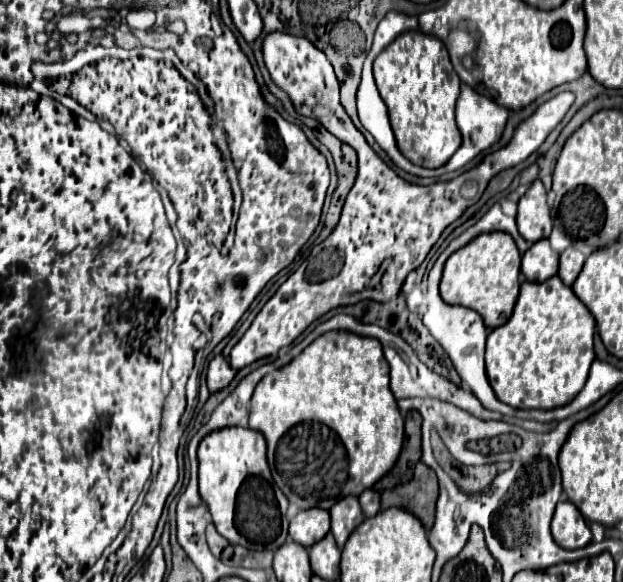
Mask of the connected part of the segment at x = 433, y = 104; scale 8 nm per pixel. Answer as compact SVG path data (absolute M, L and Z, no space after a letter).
M406 31L396 37L374 61L374 79L382 101L388 107L398 149L414 165L426 169L442 167L460 147L460 131L454 121L454 105L460 93L460 79L440 39L420 31Z

